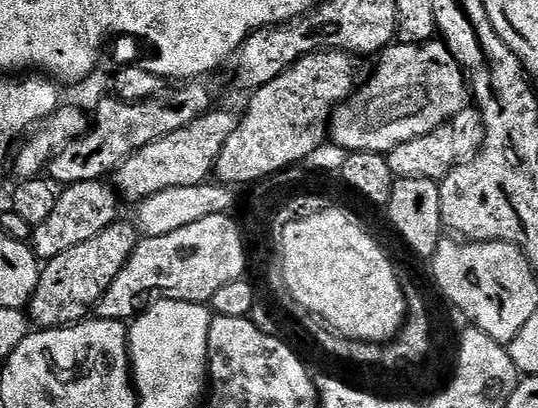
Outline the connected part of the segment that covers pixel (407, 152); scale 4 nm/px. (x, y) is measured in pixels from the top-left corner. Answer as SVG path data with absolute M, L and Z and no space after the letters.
M469 105L437 129L425 133L425 137L413 137L413 141L405 141L405 145L397 145L392 151L386 152L387 164L392 175L401 179L425 177L442 181L454 167L474 159L479 154L484 137L481 113Z

